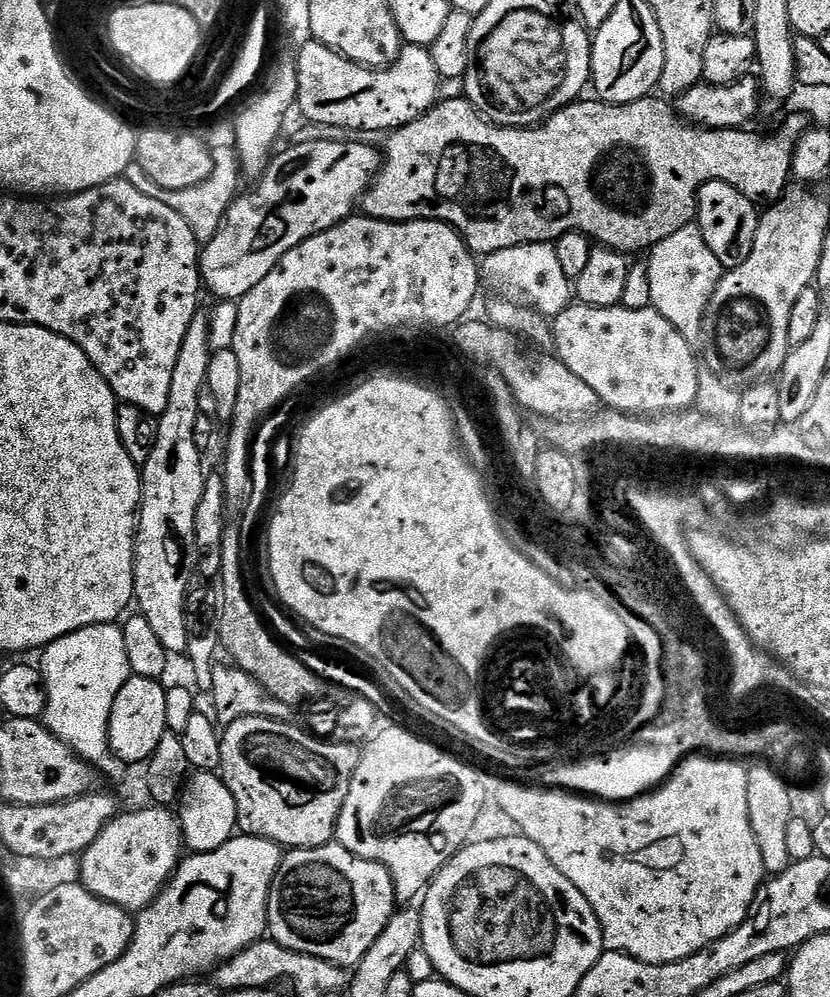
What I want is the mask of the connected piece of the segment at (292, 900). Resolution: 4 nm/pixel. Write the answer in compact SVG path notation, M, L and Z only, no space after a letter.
M339 842L323 844L317 848L293 848L281 859L272 893L268 896L268 932L290 950L326 958L342 968L351 969L378 942L378 934L386 930L386 922L398 911L396 883L385 864L363 860L346 850Z

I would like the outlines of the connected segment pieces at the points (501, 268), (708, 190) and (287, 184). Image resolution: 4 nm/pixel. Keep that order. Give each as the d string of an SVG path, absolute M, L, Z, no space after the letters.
M526 243L518 247L508 247L506 250L492 252L491 255L483 259L481 273L485 285L488 285L497 295L508 297L516 302L526 296L533 309L546 318L554 318L568 308L574 298L574 288L572 281L566 278L566 274L559 263L556 247L553 243Z
M711 180L700 187L698 227L706 238L706 244L714 250L721 269L737 268L746 262L746 258L750 258L761 218L761 213L756 212L756 208L757 201L746 198L746 194L721 180Z
M305 140L293 148L277 151L271 157L267 170L255 181L248 193L237 195L228 212L224 225L212 240L203 245L200 254L200 275L203 283L221 301L237 301L245 296L294 246L306 242L319 232L330 230L335 224L353 215L352 203L359 201L368 191L382 167L382 152L368 144L356 144L346 140Z

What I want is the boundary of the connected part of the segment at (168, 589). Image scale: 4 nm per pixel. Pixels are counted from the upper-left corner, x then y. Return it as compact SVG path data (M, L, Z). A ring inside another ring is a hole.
M197 311L190 322L190 330L186 330L186 338L182 342L182 350L178 350L178 362L174 365L174 378L170 382L170 402L166 402L166 410L158 417L158 446L154 446L154 454L142 465L144 481L144 498L140 505L138 531L136 533L136 569L134 570L134 586L136 595L134 604L139 615L150 622L154 634L162 641L162 646L170 654L187 653L188 635L186 634L186 618L184 613L188 603L188 583L196 570L198 553L196 535L194 534L194 518L198 518L198 502L202 502L202 490L206 479L204 464L200 461L202 452L194 442L194 426L200 415L198 394L208 383L210 358L213 354L211 344L211 322L209 313Z

